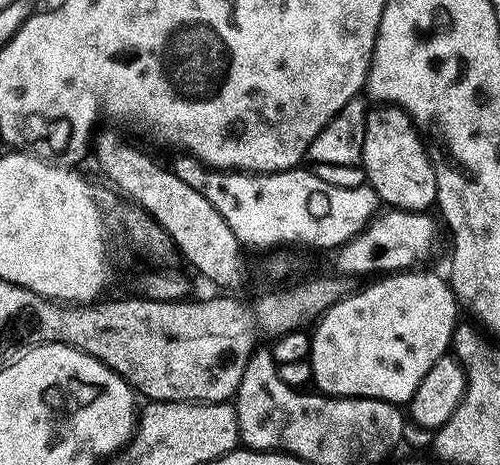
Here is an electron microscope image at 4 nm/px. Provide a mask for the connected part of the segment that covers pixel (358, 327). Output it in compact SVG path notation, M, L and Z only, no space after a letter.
M400 272L390 276L380 277L372 286L356 289L355 293L342 298L329 312L319 319L314 327L311 337L311 353L309 364L311 364L311 374L315 377L314 389L318 393L329 398L368 398L369 400L381 400L382 402L391 402L394 406L402 407L404 404L410 404L422 381L425 380L429 372L442 358L449 354L455 341L455 331L460 325L459 310L461 303L455 296L455 291L451 289L450 281L446 277L438 278L435 274L415 274L419 272Z

